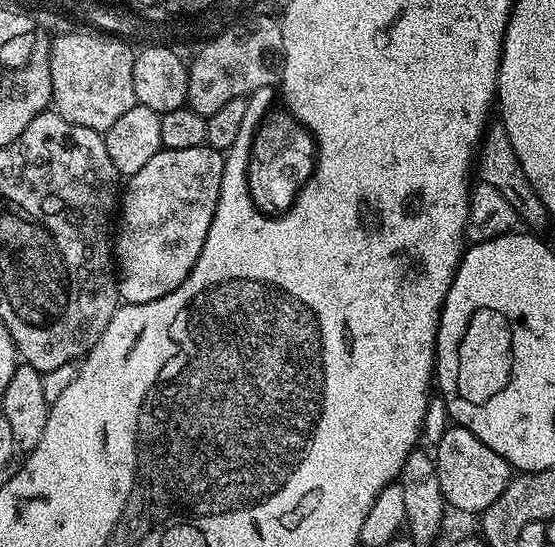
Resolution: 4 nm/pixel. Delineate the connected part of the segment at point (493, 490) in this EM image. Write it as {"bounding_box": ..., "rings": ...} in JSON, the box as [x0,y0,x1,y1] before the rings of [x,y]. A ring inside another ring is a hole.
{"bounding_box":[432,427,512,514],"rings":[[[447,427],[432,452],[436,474],[440,474],[440,490],[444,494],[447,505],[458,512],[474,512],[480,514],[504,490],[512,479],[512,469],[508,461],[500,458],[496,450],[484,446],[481,435],[467,428]]]}

